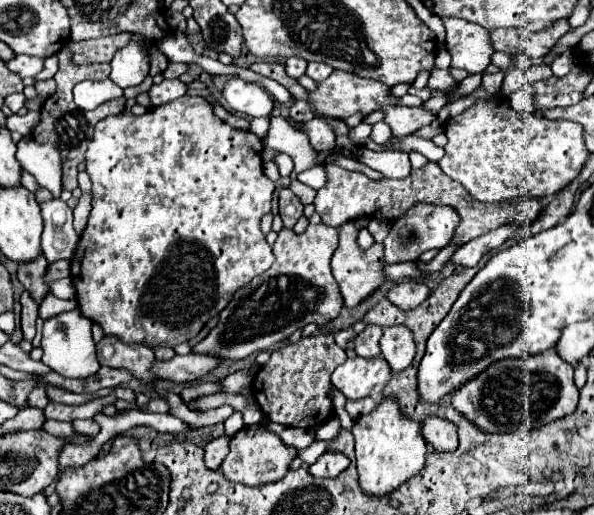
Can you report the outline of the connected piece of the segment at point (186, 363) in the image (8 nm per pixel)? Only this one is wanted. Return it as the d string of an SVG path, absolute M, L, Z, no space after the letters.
M189 353L189 355L175 355L171 361L155 361L155 373L161 379L177 381L177 383L191 383L207 373L211 373L221 363L215 355L205 353Z

